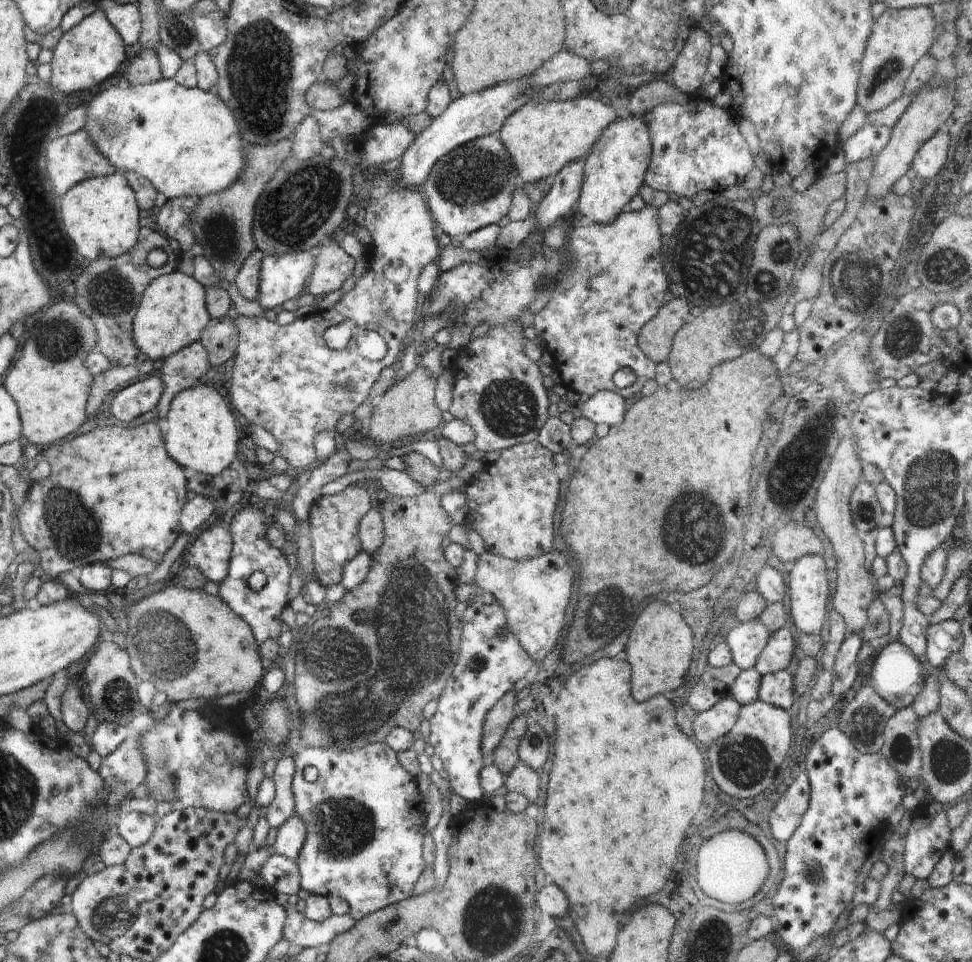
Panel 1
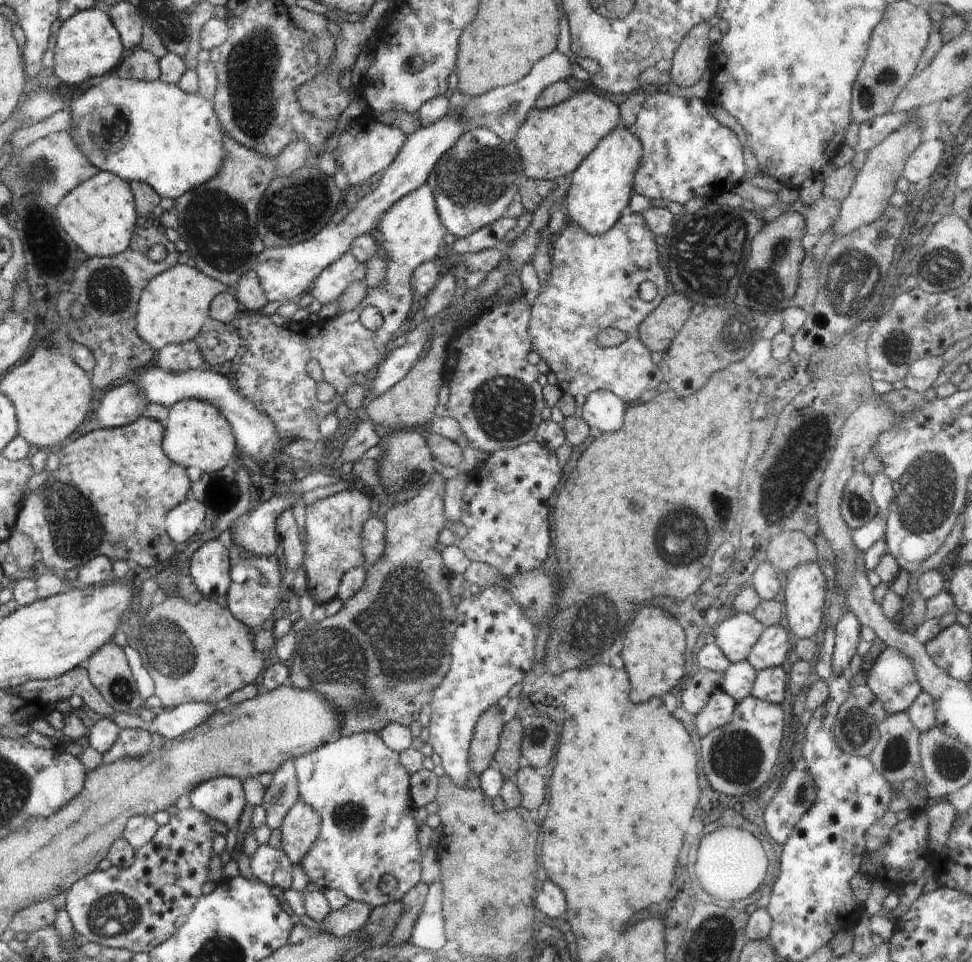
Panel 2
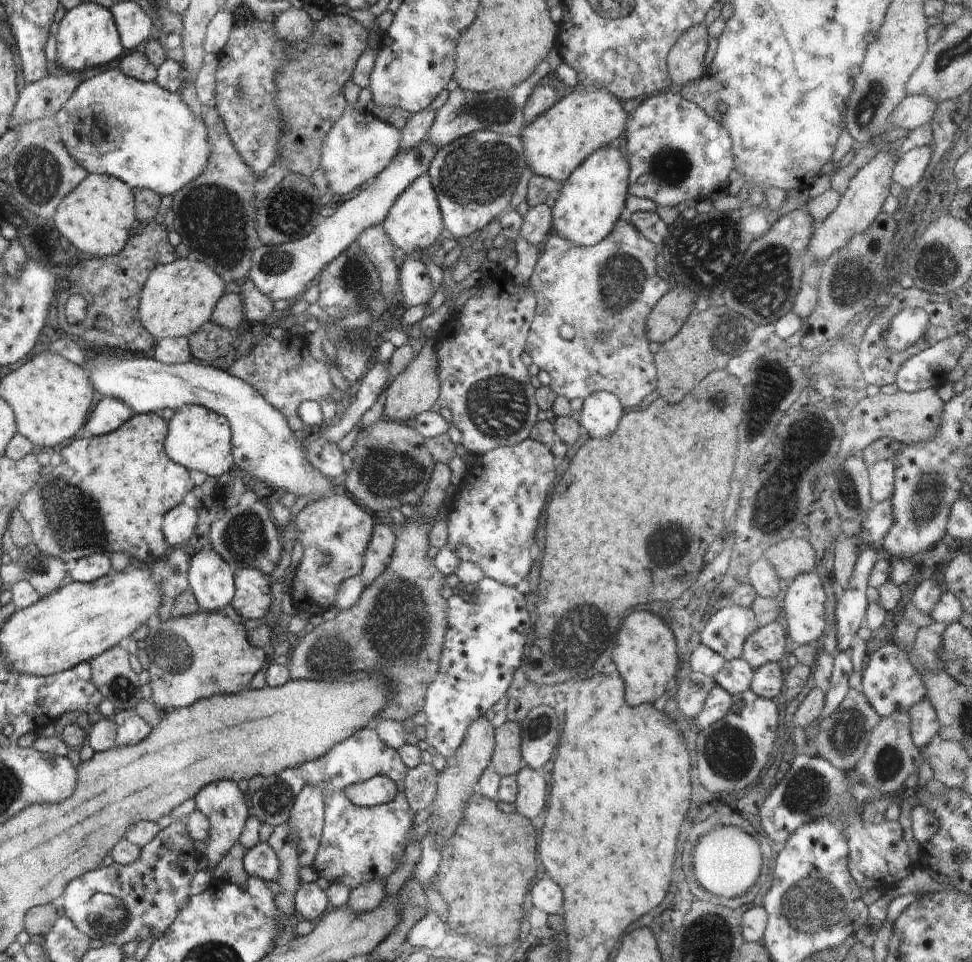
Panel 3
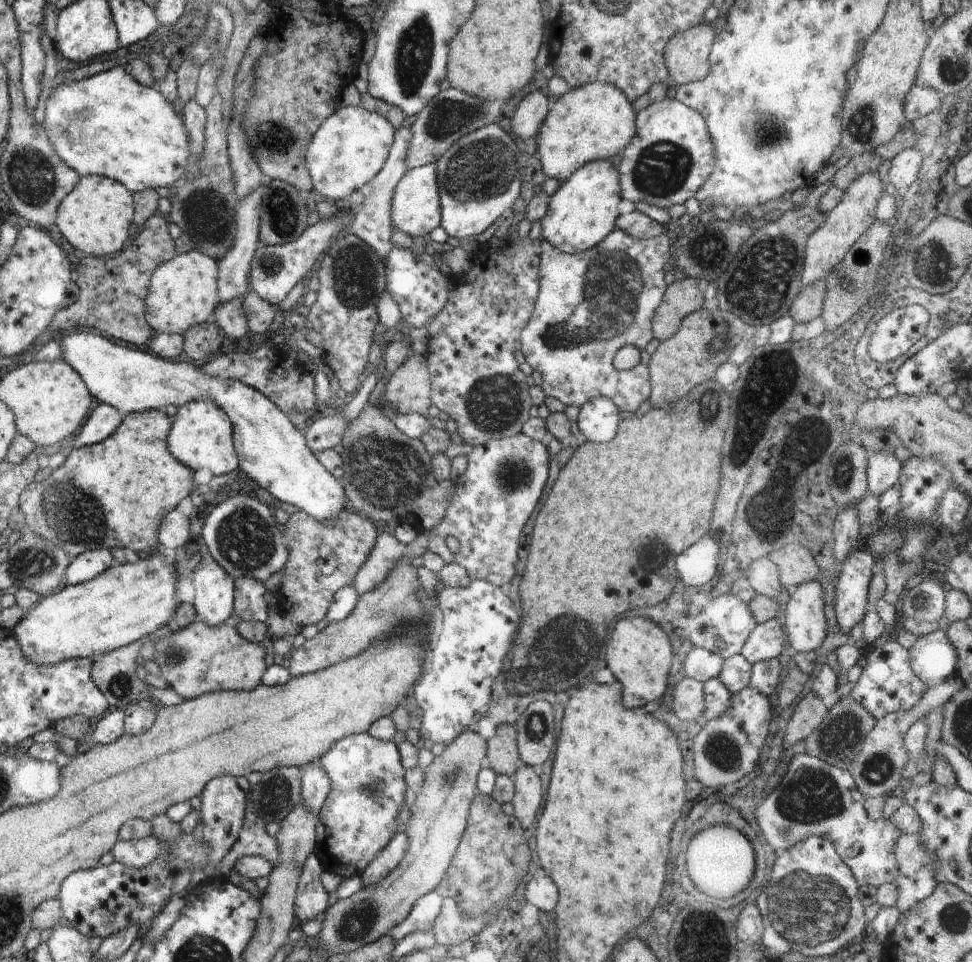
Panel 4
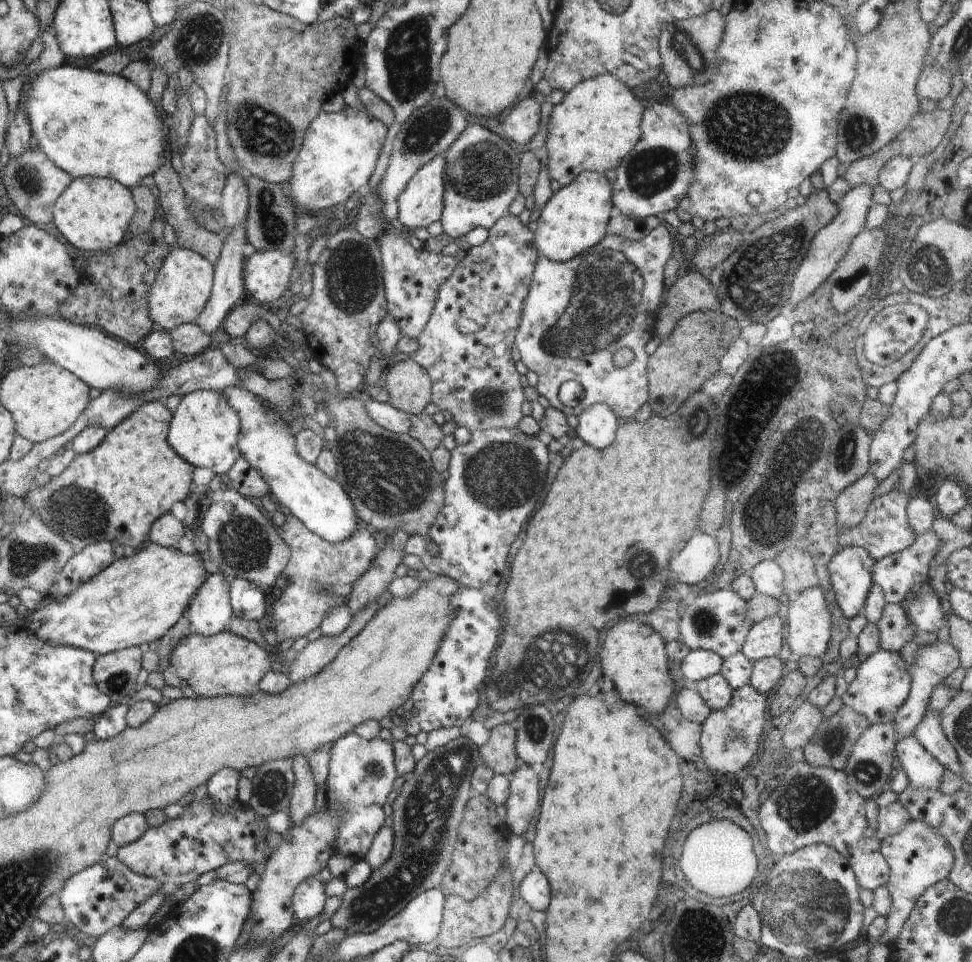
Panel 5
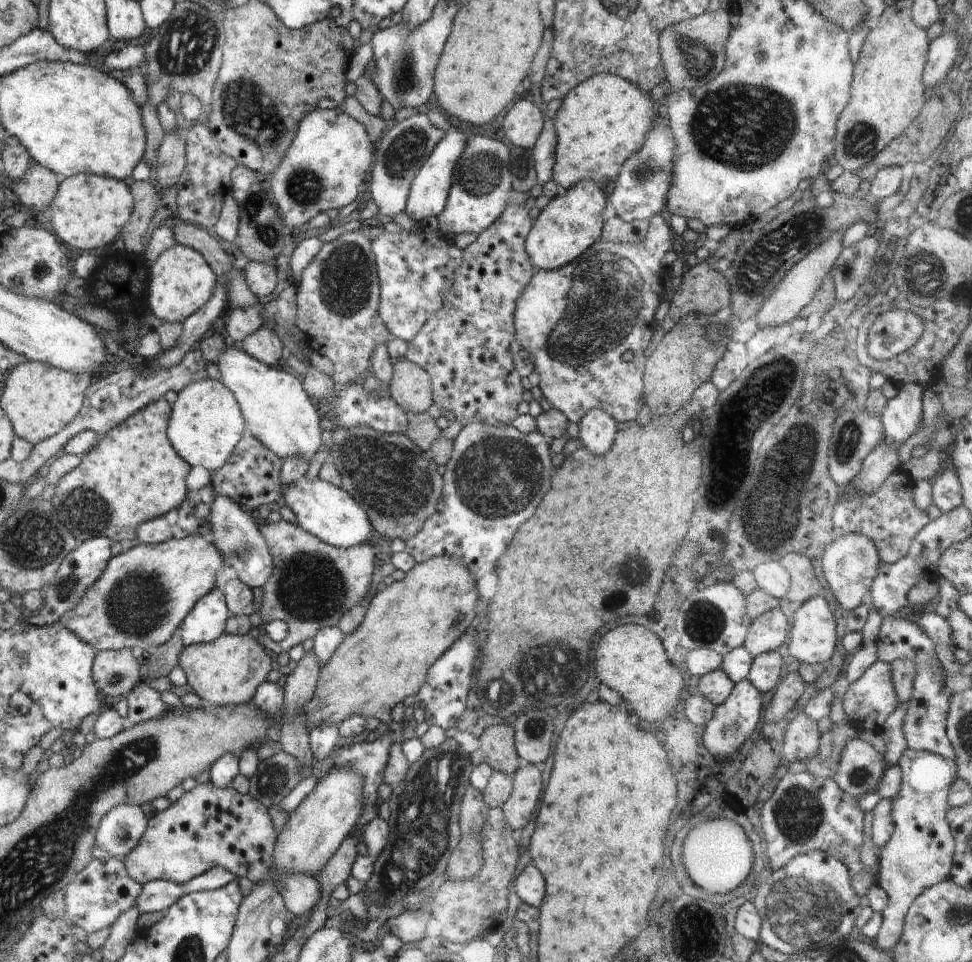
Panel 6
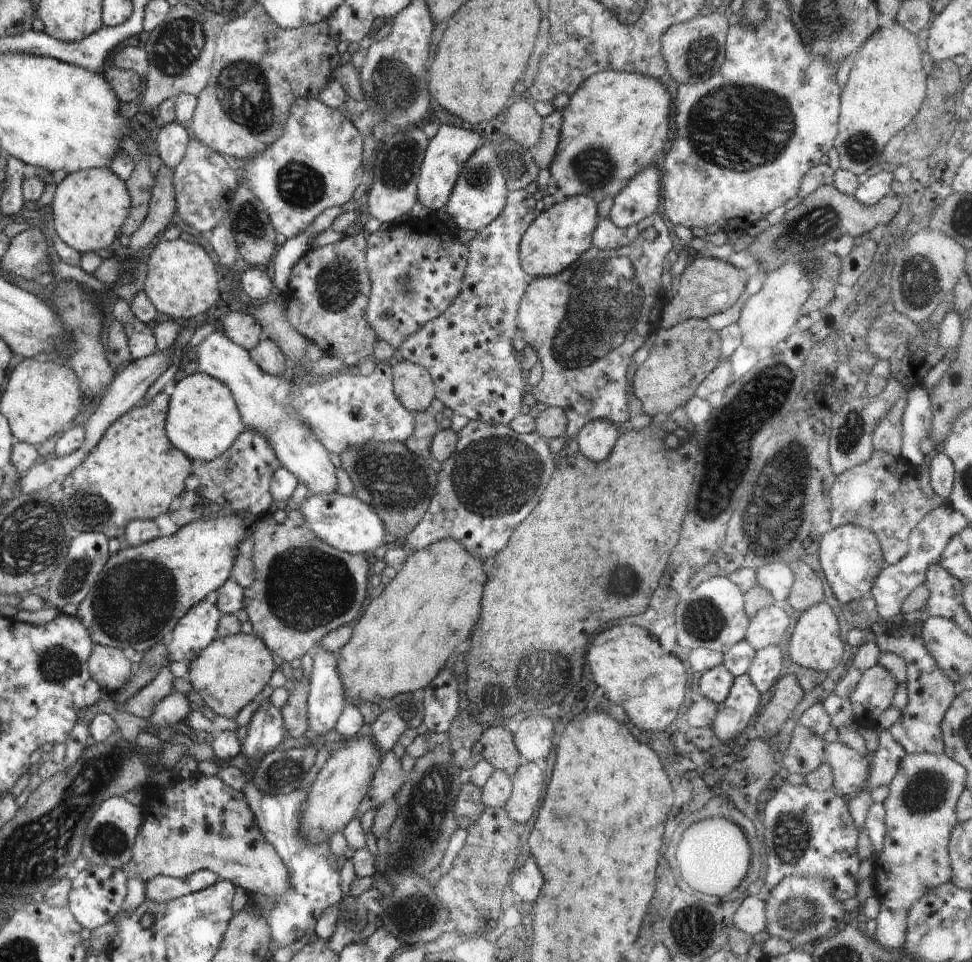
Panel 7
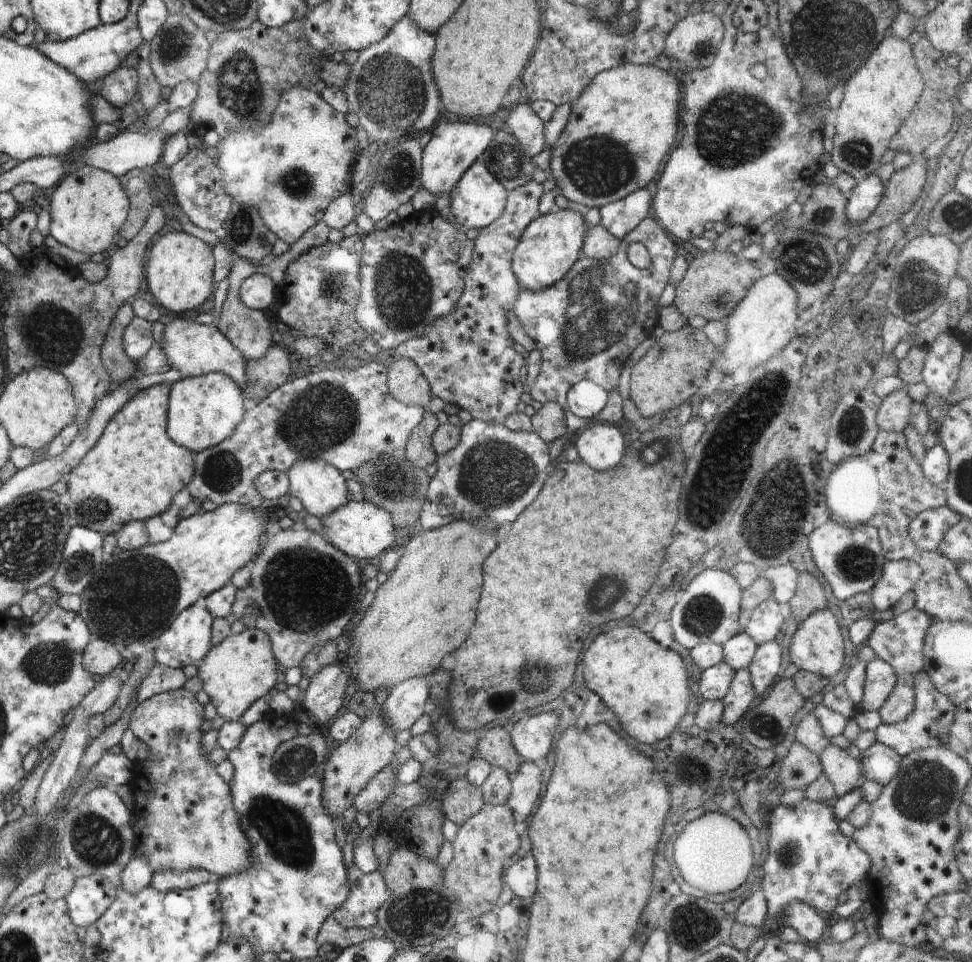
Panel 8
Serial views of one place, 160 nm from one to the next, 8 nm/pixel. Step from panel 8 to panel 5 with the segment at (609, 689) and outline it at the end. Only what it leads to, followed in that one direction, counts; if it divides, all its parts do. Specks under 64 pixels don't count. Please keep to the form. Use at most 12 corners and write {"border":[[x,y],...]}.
{"border":[[618,622],[600,652],[622,700],[658,714],[675,687],[660,634]]}

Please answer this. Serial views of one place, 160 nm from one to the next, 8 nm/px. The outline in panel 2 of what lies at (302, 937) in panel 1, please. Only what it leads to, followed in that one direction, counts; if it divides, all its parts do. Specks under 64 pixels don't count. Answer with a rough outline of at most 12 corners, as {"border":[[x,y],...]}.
{"border":[[350,901],[323,921],[302,915],[311,936],[344,939],[362,930],[371,910]]}

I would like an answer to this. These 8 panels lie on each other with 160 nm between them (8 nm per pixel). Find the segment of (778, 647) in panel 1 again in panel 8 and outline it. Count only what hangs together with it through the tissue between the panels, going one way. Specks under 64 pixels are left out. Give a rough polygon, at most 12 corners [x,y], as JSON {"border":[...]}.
{"border":[[772,598],[756,606],[744,632],[761,645],[784,621]]}

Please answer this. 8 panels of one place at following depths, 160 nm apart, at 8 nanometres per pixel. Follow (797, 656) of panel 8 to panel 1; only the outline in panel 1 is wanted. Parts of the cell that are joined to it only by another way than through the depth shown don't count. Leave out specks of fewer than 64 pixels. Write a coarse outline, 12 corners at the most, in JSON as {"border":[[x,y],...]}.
{"border":[[823,557],[795,560],[788,614],[806,634],[828,618]]}

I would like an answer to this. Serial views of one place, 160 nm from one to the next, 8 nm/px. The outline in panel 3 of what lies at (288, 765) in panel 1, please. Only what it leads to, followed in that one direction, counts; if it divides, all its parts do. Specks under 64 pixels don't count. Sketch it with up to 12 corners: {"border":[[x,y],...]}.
{"border":[[300,767],[266,776],[247,797],[250,814],[288,823],[304,784]]}

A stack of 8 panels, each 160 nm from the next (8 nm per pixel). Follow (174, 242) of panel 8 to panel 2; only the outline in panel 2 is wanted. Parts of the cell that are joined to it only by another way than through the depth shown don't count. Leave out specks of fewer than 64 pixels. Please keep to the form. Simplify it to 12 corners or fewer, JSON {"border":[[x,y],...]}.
{"border":[[189,265],[148,282],[138,333],[153,350],[193,341],[229,288]]}

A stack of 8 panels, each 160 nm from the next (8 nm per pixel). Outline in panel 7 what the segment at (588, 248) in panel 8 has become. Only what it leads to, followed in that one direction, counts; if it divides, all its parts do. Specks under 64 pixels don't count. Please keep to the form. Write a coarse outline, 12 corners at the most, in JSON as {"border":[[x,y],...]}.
{"border":[[598,218],[593,246],[613,251],[630,244],[641,232],[637,225],[619,227]]}

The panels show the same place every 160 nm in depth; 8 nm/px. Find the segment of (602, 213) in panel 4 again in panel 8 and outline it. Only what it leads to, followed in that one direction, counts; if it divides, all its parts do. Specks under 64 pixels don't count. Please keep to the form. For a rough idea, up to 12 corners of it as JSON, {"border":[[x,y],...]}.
{"border":[[573,209],[537,216],[511,260],[522,288],[556,284],[588,229]]}

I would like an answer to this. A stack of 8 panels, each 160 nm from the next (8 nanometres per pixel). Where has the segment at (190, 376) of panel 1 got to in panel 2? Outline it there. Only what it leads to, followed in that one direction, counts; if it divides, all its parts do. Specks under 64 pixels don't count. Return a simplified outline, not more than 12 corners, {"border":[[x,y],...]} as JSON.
{"border":[[194,341],[166,345],[157,366],[171,373],[202,369]]}

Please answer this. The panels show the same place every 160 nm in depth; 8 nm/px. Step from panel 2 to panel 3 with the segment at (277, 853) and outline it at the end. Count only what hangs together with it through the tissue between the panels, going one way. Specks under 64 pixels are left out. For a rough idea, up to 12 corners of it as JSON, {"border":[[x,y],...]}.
{"border":[[267,842],[246,851],[248,877],[276,881],[278,858]]}

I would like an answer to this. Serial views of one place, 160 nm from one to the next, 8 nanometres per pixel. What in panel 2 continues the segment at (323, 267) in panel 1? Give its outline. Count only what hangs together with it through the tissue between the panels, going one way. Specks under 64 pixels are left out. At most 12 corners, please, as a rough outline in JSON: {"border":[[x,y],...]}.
{"border":[[350,252],[313,280],[320,304],[338,301],[367,268]]}

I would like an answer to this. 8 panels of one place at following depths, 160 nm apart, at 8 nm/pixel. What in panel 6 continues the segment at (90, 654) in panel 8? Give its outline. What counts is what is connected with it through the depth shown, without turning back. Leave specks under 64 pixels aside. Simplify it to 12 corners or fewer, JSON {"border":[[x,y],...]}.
{"border":[[132,650],[96,654],[96,684],[105,696],[130,693],[138,680]]}

